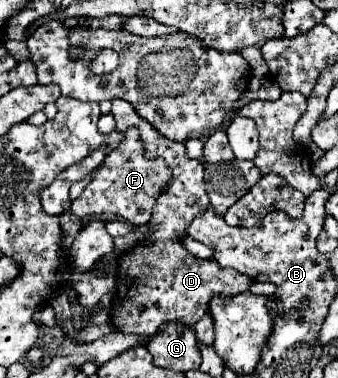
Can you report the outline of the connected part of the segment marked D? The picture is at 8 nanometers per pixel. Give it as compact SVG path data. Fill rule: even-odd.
M123 99L111 101L111 115L117 121L117 131L125 133L129 127L137 127L147 159L165 159L171 169L171 181L165 183L151 211L151 221L147 223L149 233L143 241L123 251L117 259L117 289L111 303L111 323L123 333L135 335L155 335L157 327L169 321L183 321L195 325L201 315L205 315L207 305L213 295L233 297L249 289L251 279L233 271L231 267L221 267L215 259L193 257L181 237L187 235L189 221L209 209L209 197L203 183L203 165L197 159L185 155L185 145L169 141L157 133L145 119L133 111L131 103Z

